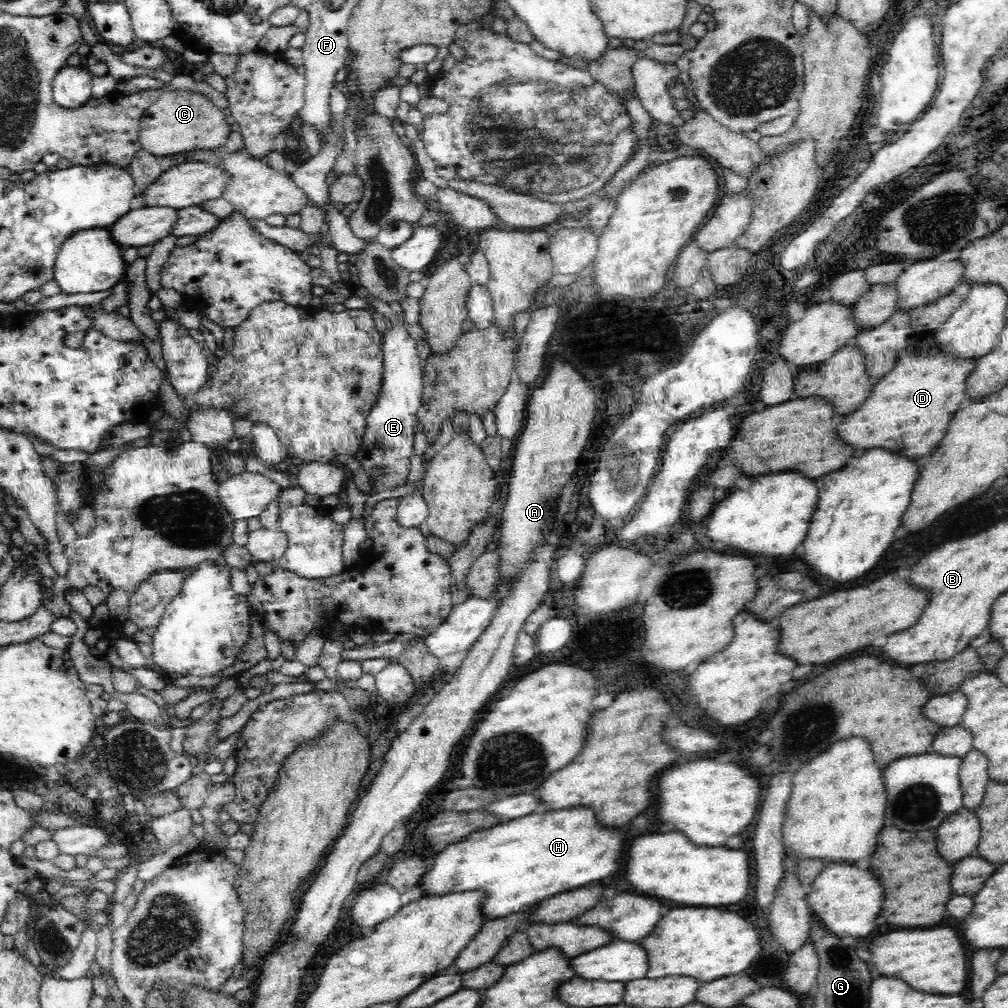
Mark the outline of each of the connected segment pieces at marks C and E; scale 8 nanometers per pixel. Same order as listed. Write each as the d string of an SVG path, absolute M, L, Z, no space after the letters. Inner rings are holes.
M198 90L164 91L144 112L140 120L139 141L144 150L157 157L190 156L196 152L211 152L226 145L232 132L231 127L232 122L226 111L217 108Z
M398 314L396 328L386 330L381 336L382 374L381 386L376 402L366 418L364 436L360 450L354 456L368 471L370 467L384 463L388 467L388 474L383 479L385 484L396 483L396 488L406 485L411 469L411 458L414 452L414 426L417 423L418 409L423 405L423 371L422 360L416 351L416 340L408 334L408 324L404 314Z

